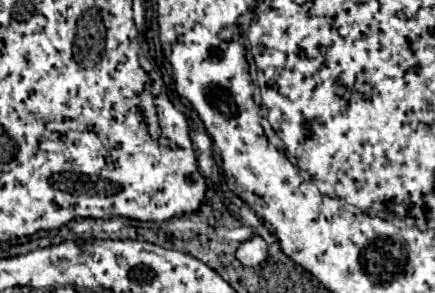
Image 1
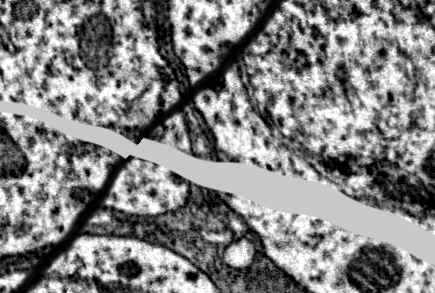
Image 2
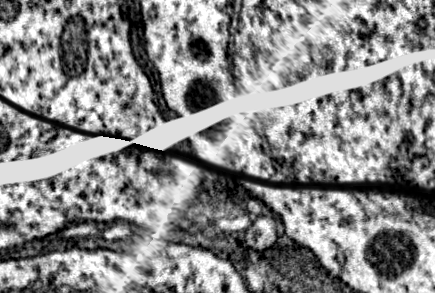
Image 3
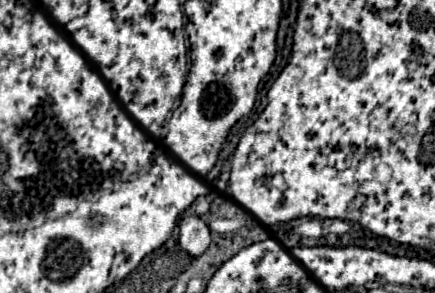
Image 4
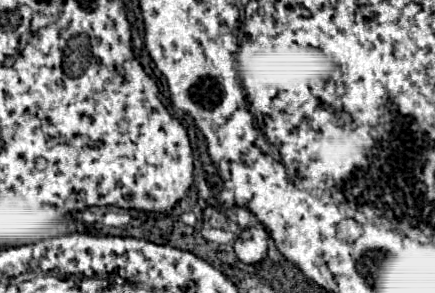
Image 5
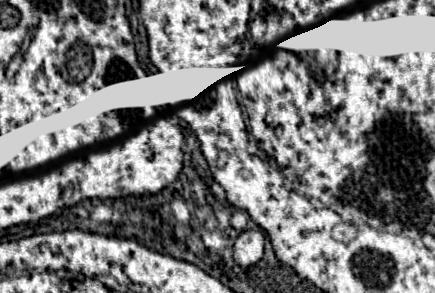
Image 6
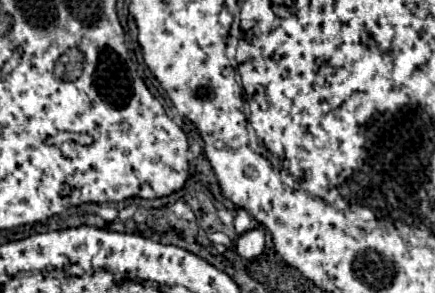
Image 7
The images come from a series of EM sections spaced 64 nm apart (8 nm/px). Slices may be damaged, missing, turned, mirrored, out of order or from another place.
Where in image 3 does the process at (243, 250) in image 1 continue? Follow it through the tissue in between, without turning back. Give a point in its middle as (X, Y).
(261, 235)

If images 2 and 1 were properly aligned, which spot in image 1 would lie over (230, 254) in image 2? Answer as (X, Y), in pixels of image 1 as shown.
(243, 250)

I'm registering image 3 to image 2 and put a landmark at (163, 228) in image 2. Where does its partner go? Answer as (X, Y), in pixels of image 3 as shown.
(184, 225)

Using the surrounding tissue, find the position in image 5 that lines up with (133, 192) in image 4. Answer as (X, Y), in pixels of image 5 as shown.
(313, 203)

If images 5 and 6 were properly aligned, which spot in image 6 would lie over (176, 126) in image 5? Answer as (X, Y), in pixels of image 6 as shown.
(171, 127)

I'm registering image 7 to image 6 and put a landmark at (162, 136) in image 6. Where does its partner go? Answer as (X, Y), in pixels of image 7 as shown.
(168, 138)

